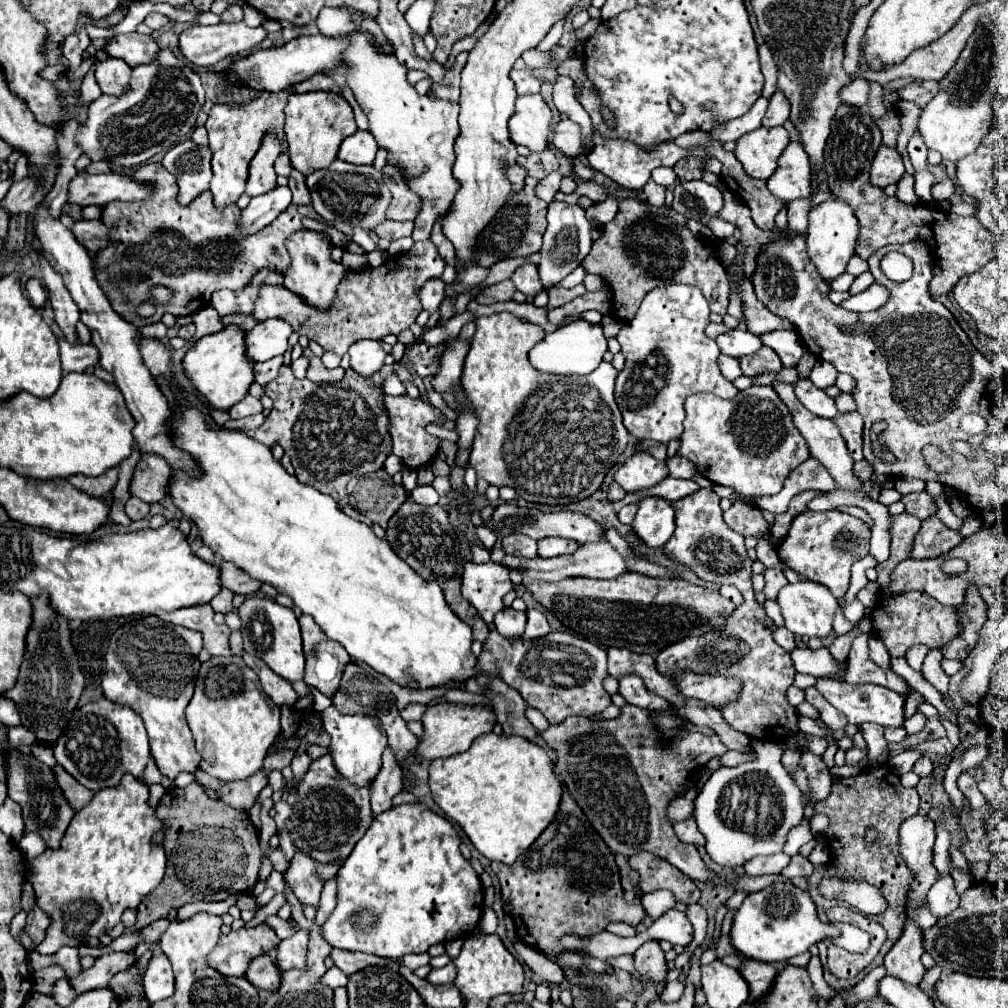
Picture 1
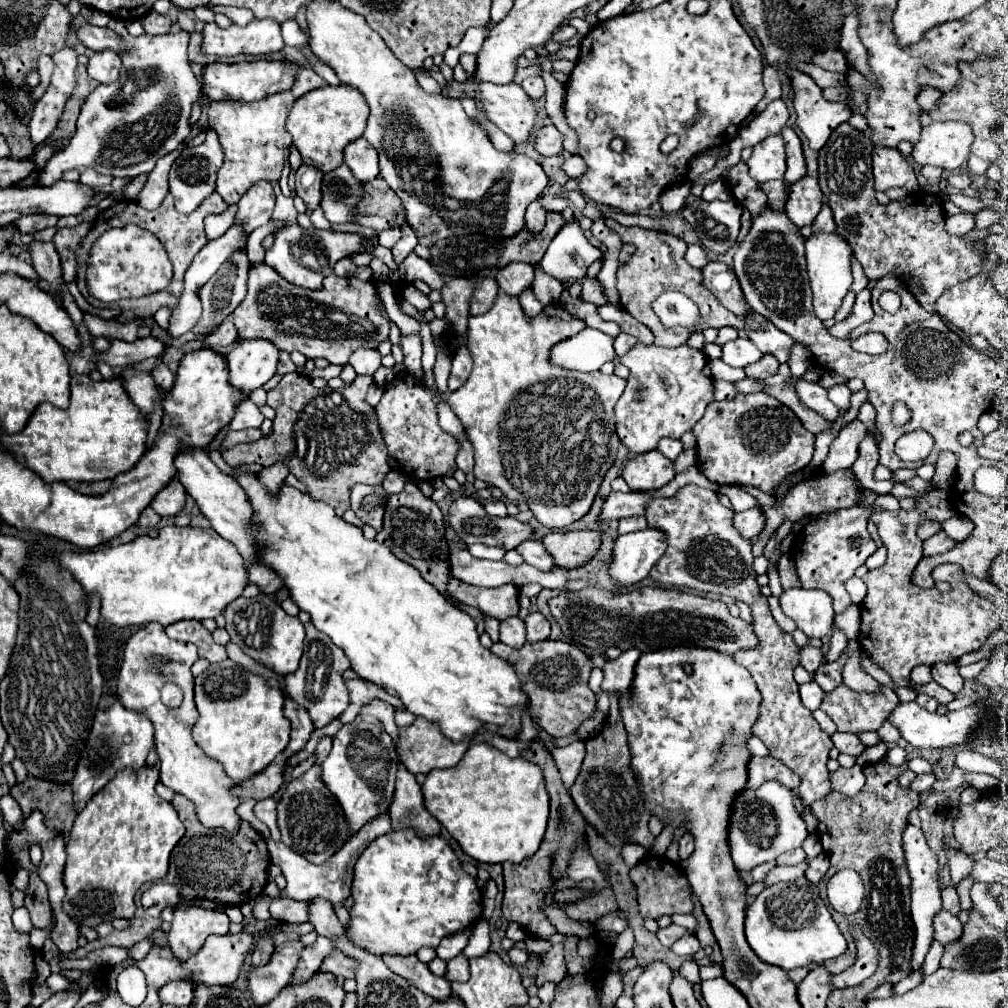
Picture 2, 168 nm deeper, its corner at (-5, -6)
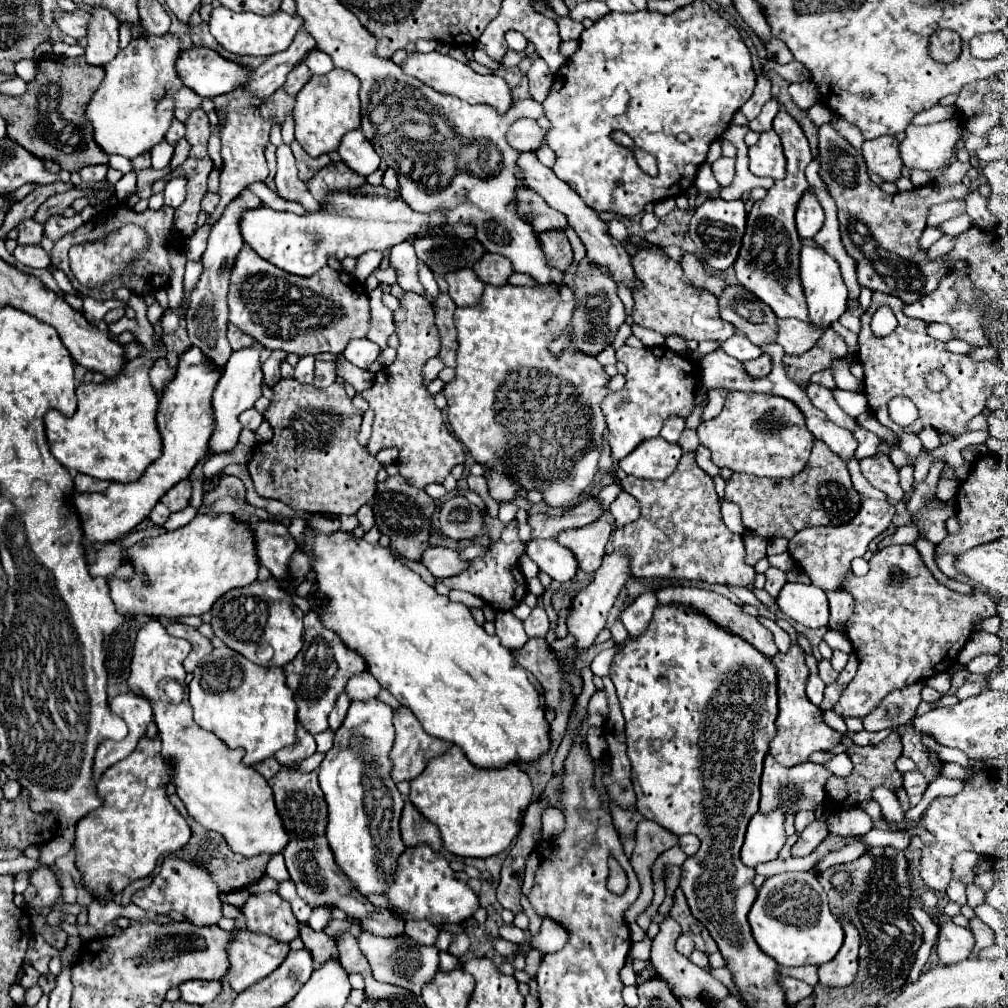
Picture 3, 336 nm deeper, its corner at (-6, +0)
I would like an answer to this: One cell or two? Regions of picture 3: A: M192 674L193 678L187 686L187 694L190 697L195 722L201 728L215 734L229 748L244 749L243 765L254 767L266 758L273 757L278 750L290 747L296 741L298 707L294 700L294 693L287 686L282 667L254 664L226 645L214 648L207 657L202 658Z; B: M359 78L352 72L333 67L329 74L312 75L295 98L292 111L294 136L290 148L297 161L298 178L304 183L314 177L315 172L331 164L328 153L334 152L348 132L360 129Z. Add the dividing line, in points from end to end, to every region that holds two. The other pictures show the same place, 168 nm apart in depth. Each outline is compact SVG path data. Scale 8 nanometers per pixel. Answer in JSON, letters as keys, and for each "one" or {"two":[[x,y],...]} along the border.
{"A":"one","B":{"two":[[295,138],[310,155],[327,154]]}}

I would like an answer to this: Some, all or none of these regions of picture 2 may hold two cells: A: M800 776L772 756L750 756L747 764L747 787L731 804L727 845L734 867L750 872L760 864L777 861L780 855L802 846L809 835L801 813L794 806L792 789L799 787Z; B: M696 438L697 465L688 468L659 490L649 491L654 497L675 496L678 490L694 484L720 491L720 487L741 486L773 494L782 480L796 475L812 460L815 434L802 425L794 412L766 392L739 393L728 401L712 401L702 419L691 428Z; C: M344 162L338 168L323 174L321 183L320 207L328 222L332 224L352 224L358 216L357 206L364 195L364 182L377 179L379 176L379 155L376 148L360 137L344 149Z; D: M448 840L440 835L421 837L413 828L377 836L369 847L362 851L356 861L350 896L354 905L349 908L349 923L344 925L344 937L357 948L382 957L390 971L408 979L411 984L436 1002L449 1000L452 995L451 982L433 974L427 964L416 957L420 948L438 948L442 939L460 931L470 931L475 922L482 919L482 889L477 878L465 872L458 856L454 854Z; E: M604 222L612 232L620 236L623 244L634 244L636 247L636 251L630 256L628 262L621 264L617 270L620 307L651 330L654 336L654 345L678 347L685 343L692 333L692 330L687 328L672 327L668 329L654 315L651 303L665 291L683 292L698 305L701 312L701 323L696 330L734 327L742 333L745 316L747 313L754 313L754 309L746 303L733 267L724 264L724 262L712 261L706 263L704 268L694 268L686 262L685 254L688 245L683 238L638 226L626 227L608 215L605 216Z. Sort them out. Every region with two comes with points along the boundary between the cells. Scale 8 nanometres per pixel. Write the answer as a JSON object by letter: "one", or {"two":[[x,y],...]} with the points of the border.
{"A":{"two":[[747,788],[755,788],[767,779],[777,779],[791,789]]},"B":{"two":[[697,465],[698,470],[719,487]]},"C":{"two":[[343,164],[357,179],[363,182]]},"D":{"two":[[415,955],[384,955],[382,957]]},"E":{"two":[[701,268],[702,283],[727,309],[744,319]]}}

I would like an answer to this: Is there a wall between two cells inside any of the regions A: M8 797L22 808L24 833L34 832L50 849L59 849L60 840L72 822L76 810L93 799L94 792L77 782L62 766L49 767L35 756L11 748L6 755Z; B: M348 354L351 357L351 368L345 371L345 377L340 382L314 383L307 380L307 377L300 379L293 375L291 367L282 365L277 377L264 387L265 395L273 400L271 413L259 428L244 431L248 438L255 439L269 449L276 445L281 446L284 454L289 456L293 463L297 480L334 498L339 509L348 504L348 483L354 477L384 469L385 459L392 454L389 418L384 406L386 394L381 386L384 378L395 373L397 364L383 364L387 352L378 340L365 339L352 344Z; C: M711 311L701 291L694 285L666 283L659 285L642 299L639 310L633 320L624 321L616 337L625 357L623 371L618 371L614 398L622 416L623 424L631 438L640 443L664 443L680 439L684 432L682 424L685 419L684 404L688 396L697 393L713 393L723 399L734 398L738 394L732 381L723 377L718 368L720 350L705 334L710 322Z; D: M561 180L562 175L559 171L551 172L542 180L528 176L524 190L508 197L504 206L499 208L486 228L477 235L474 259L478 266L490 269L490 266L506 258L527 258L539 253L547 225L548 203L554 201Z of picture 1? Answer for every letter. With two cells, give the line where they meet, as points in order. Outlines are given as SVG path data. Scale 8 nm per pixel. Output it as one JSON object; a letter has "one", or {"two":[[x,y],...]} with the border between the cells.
{"A":{"two":[[51,767],[50,770],[61,795],[74,811]]},"B":{"two":[[383,364],[368,376],[363,376],[351,368]]},"C":"one","D":{"two":[[538,180],[534,186],[534,193],[539,198],[548,202]]}}

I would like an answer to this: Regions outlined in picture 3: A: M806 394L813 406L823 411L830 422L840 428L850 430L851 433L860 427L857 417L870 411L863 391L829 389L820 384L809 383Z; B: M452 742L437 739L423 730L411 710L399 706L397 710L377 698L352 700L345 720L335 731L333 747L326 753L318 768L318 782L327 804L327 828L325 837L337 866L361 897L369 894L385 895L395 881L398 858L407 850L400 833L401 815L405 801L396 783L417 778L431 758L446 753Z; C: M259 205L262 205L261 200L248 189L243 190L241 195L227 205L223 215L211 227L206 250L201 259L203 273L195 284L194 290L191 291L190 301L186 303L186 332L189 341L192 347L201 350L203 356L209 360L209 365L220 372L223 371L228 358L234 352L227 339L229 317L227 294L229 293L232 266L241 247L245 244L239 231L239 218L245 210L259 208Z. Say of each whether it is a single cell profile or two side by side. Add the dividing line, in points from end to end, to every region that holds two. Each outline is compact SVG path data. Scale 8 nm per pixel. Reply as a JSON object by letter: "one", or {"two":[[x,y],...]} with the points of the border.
{"A":{"two":[[832,389],[831,391],[836,403],[855,419]]},"B":{"two":[[394,711],[391,720],[394,742],[388,757],[390,777],[396,782]]},"C":"one"}

